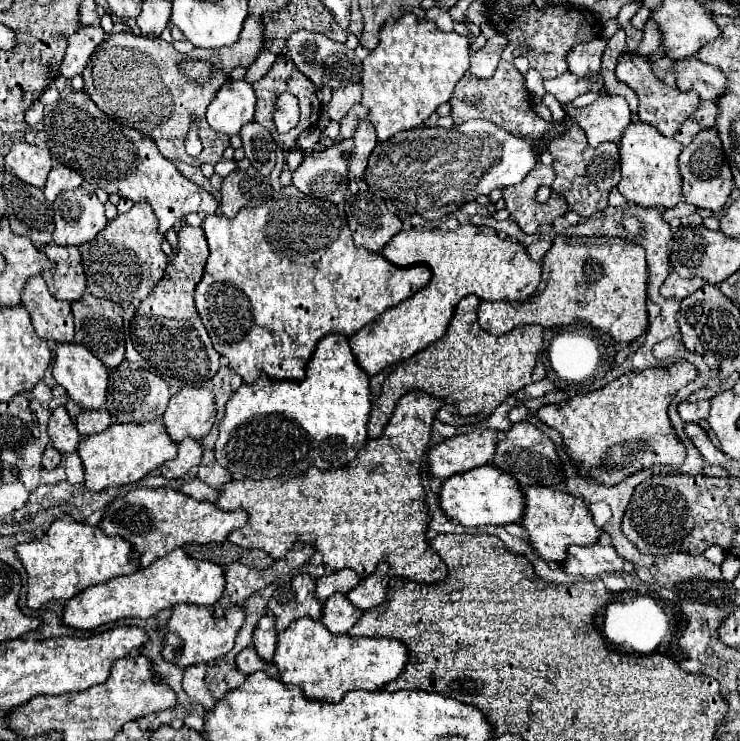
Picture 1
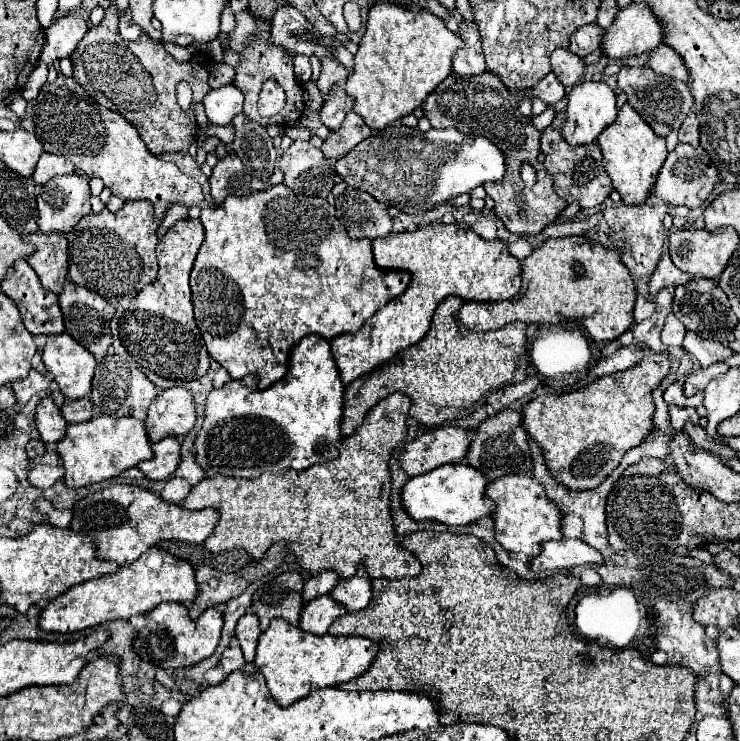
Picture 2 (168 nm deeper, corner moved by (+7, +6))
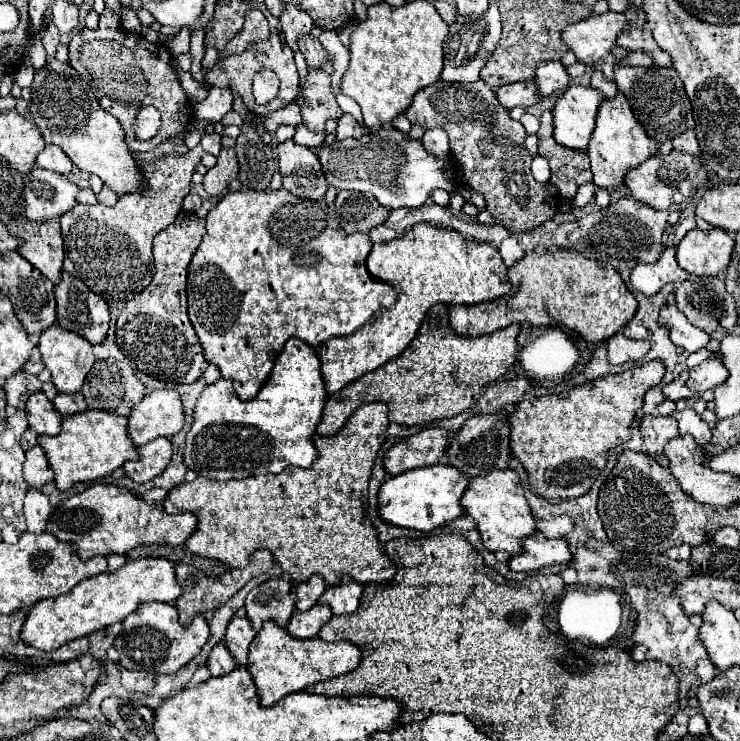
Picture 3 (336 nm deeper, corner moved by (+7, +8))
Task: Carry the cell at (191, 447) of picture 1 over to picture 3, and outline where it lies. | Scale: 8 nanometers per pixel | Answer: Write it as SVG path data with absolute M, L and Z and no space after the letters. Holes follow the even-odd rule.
M155 438L147 442L145 446L139 446L137 462L125 462L123 468L131 480L143 484L159 476L167 468L169 462L171 462L171 440Z

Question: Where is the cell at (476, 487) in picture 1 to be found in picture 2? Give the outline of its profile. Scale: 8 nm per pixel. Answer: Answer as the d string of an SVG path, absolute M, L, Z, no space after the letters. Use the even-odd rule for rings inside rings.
M457 462L457 464L439 466L427 474L409 478L401 488L401 502L405 512L415 522L435 520L447 526L463 526L483 516L489 516L491 508L495 508L491 500L487 500L485 488L487 488L487 480L481 472L475 472L475 468L467 468L467 464L463 462Z

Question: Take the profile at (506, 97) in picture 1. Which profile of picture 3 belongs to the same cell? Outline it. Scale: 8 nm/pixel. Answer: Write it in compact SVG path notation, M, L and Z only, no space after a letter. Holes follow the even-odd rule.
M481 78L471 84L445 84L439 80L415 94L405 116L411 124L419 124L425 130L443 128L449 134L459 180L485 196L487 210L509 232L533 230L559 212L559 198L531 174L533 158L525 148L527 134L523 124L499 106L495 90L481 82ZM483 150L487 150L487 156L483 156Z

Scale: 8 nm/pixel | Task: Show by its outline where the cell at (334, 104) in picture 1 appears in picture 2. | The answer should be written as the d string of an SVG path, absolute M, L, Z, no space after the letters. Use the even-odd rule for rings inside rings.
M327 56L321 60L321 74L317 80L317 86L323 96L327 96L327 90L331 90L333 84L343 84L349 76L349 70L335 58Z

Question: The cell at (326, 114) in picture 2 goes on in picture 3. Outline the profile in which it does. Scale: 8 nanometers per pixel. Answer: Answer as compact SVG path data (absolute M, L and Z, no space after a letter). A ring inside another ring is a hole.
M323 64L321 70L309 70L309 80L301 86L301 94L295 100L301 106L303 124L313 132L325 132L325 122L329 118L339 120L343 114L331 92L331 74L331 64Z

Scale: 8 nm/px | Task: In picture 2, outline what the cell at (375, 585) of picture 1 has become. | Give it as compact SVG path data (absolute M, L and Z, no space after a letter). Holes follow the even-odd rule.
M359 566L357 574L349 580L339 580L339 584L331 590L331 598L345 606L347 612L363 610L371 600L371 580L365 576L365 568Z

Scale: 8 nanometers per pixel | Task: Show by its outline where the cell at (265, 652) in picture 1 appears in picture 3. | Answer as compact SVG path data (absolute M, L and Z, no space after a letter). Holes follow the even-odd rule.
M235 616L229 626L227 626L227 634L225 634L225 644L231 650L231 654L235 656L235 660L239 662L239 666L247 666L247 654L249 654L249 644L255 638L255 630L251 628L251 622L247 616Z

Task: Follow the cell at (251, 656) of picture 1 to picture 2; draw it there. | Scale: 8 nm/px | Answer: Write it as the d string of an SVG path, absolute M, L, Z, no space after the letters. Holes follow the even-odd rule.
M229 646L225 648L221 660L219 660L219 666L223 668L223 674L229 676L233 670L247 670L251 672L255 668L255 664L247 664L243 660L243 654L241 654L241 648L239 646Z

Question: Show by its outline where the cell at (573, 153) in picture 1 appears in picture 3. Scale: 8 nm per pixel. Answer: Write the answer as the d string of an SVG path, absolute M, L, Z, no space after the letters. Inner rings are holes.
M551 110L543 112L539 128L539 154L545 156L551 164L551 184L559 190L559 196L567 202L575 198L575 190L581 184L593 182L589 170L589 158L585 150L571 150L559 146L553 138L553 114Z

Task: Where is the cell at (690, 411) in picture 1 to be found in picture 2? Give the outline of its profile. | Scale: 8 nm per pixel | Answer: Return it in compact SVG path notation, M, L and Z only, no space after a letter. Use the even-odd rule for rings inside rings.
M675 382L675 384L671 384L671 386L665 390L663 398L665 398L667 404L675 404L675 406L693 406L693 408L697 408L697 406L702 405L704 396L697 394L697 396L693 396L693 398L687 398L687 396L683 394L683 386L681 386L679 382Z

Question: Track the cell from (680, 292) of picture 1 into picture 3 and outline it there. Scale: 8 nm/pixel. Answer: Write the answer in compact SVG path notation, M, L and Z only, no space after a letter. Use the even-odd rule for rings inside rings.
M669 246L655 264L635 264L631 270L631 284L645 296L655 296L665 284L685 282L689 274L675 262L675 248Z

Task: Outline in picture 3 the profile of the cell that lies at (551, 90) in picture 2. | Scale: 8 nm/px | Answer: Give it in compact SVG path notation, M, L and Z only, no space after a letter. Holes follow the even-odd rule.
M523 80L523 82L507 84L507 86L501 86L495 92L497 92L499 102L509 110L515 108L515 106L529 108L533 104L543 102L543 96L539 94L539 86L535 86L535 80Z

